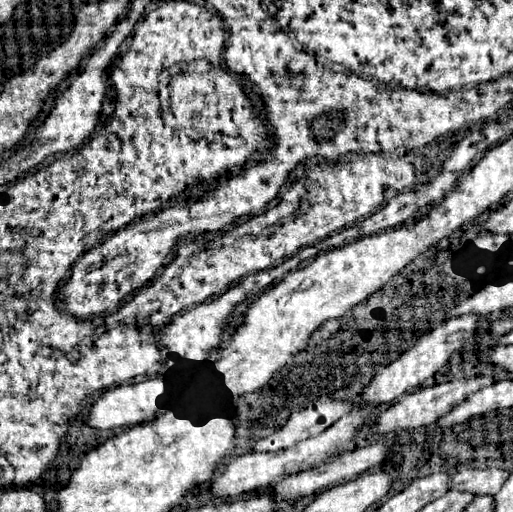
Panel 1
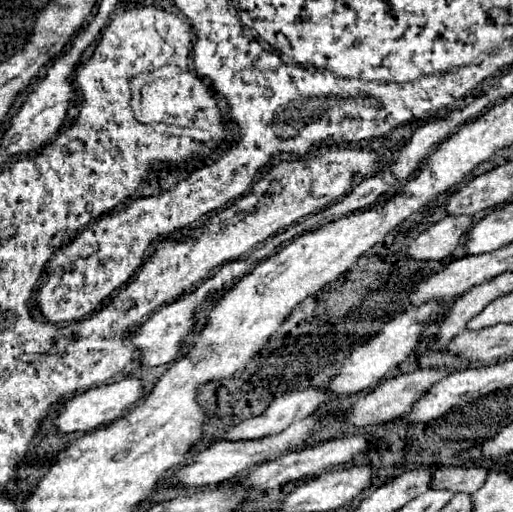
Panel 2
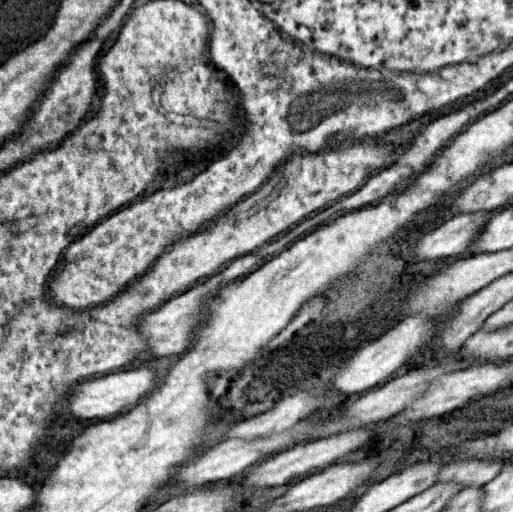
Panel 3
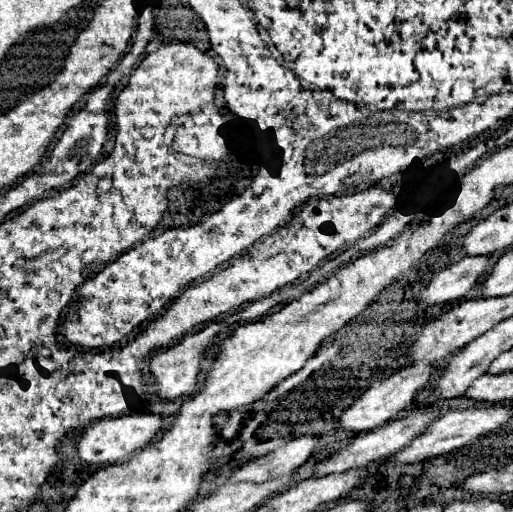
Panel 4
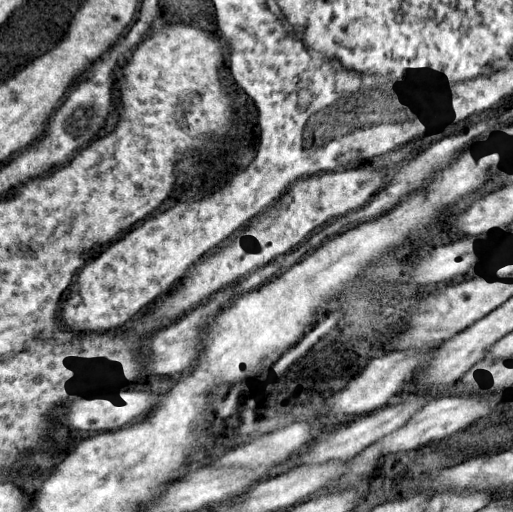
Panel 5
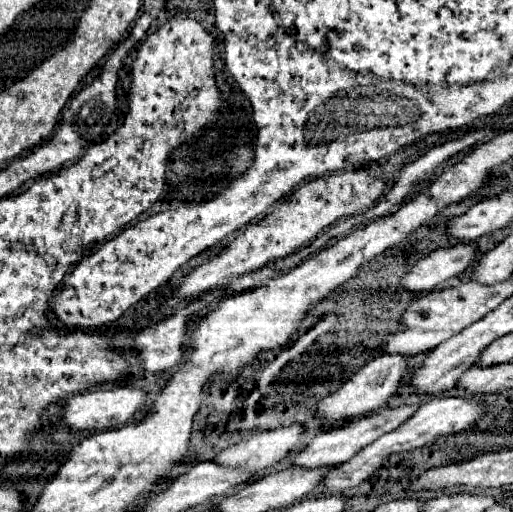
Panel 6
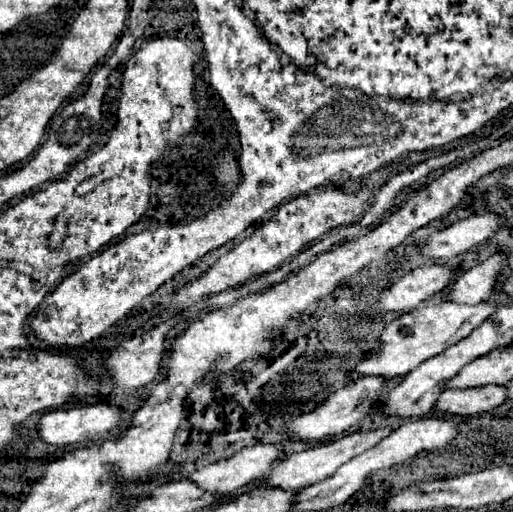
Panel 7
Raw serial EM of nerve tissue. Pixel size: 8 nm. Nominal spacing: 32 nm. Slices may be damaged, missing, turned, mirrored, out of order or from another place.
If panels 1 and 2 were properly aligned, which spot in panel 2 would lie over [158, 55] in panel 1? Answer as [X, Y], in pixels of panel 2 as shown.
[125, 59]

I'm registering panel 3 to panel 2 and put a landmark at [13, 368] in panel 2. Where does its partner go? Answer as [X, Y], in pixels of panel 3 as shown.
[31, 349]

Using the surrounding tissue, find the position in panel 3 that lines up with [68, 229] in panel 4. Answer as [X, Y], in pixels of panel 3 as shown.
[53, 193]

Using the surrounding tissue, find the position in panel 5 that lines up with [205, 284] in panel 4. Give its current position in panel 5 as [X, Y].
[214, 256]

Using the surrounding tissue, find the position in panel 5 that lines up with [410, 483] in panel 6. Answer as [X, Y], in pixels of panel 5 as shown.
[404, 485]

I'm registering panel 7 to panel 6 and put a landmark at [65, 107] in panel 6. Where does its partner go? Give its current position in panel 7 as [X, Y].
[49, 122]

